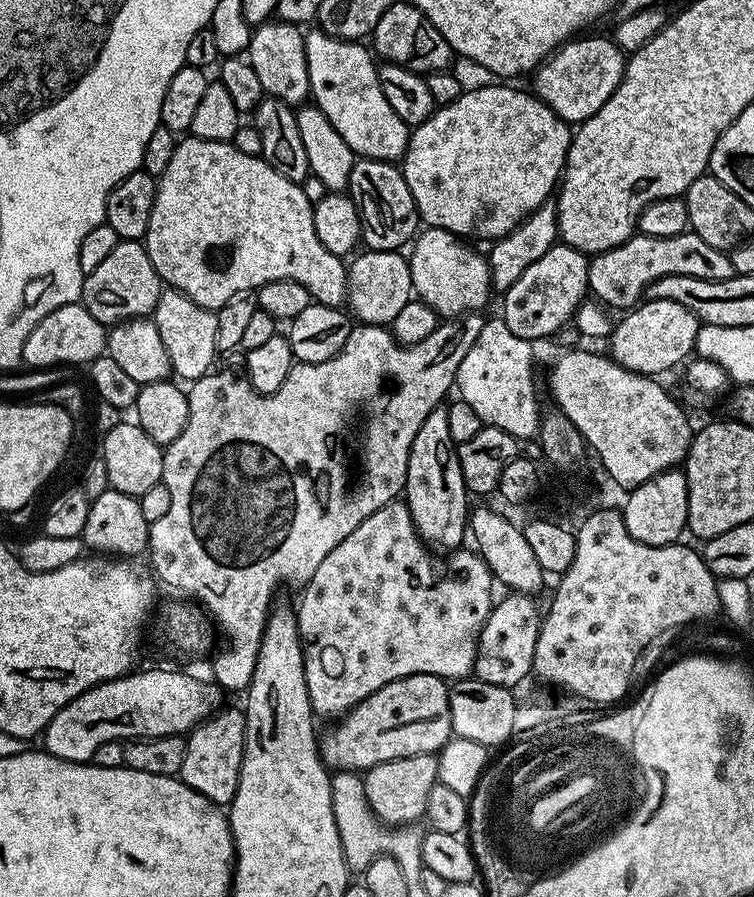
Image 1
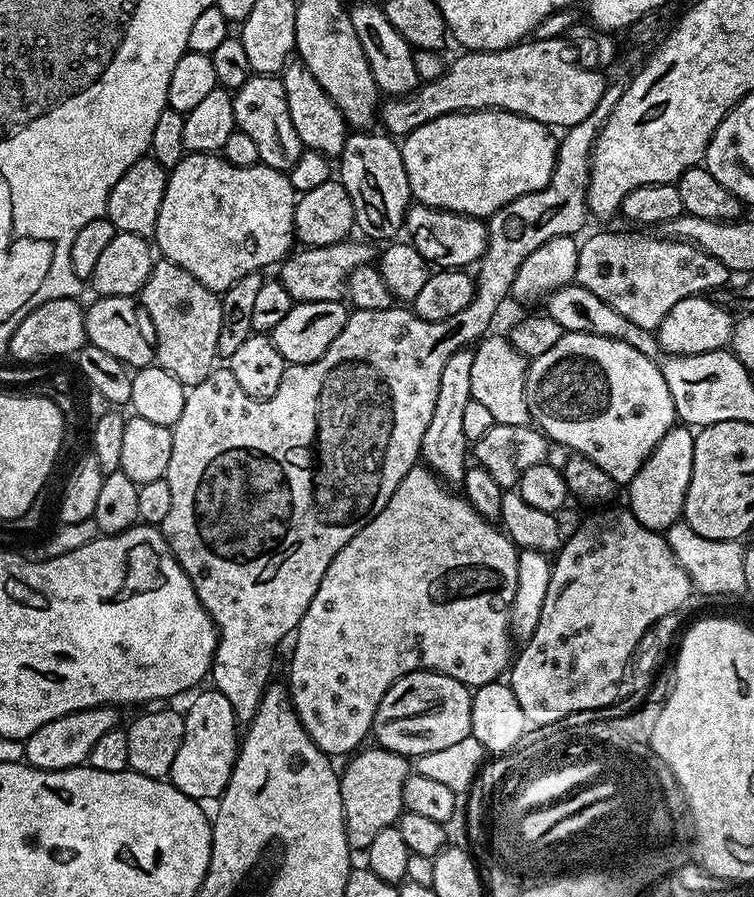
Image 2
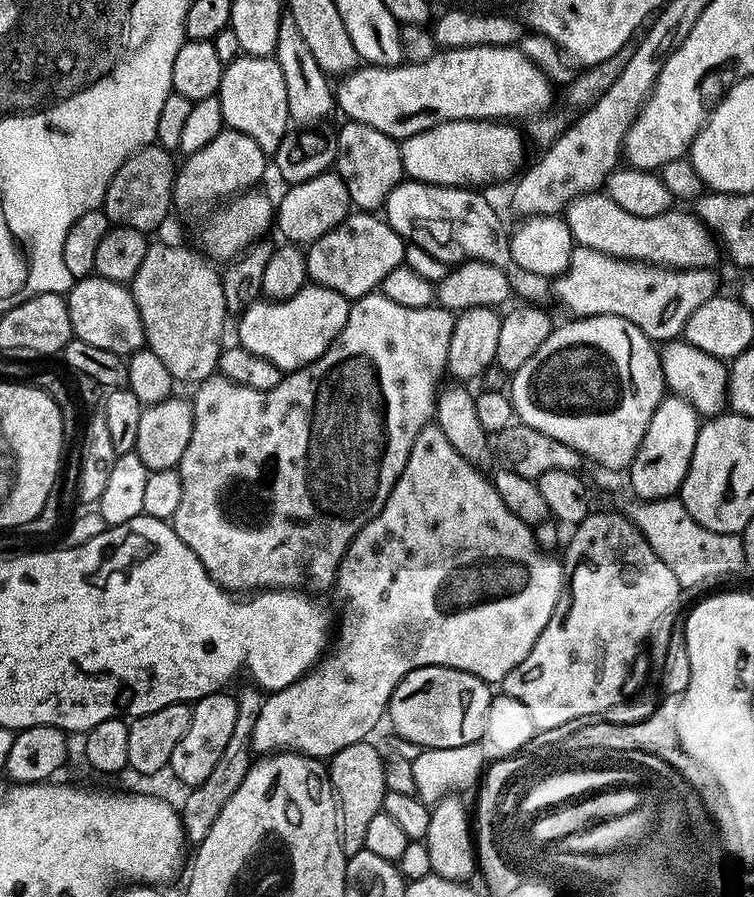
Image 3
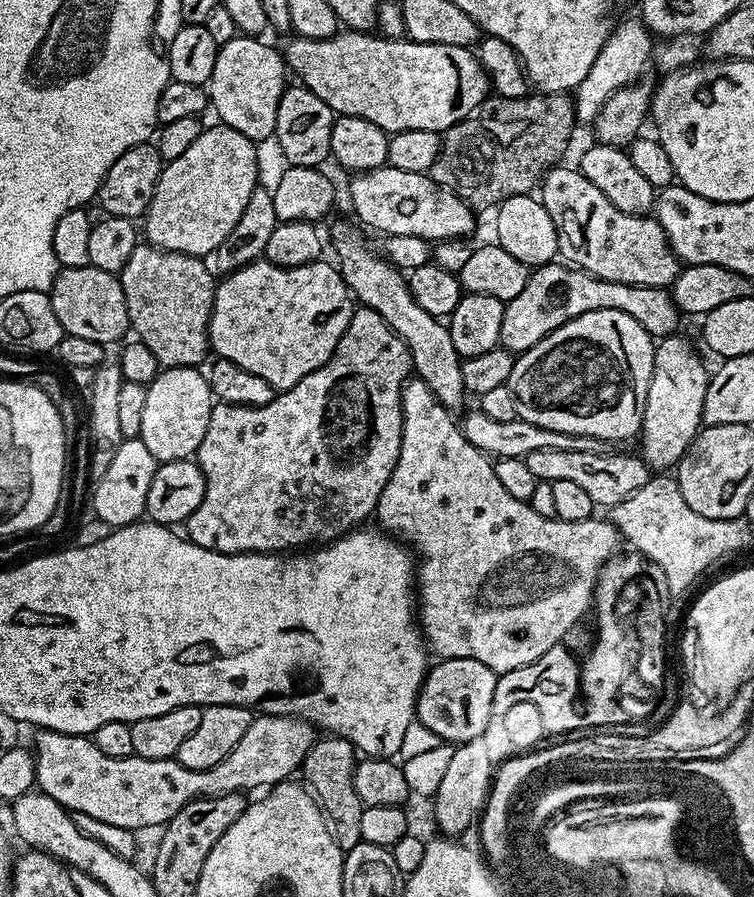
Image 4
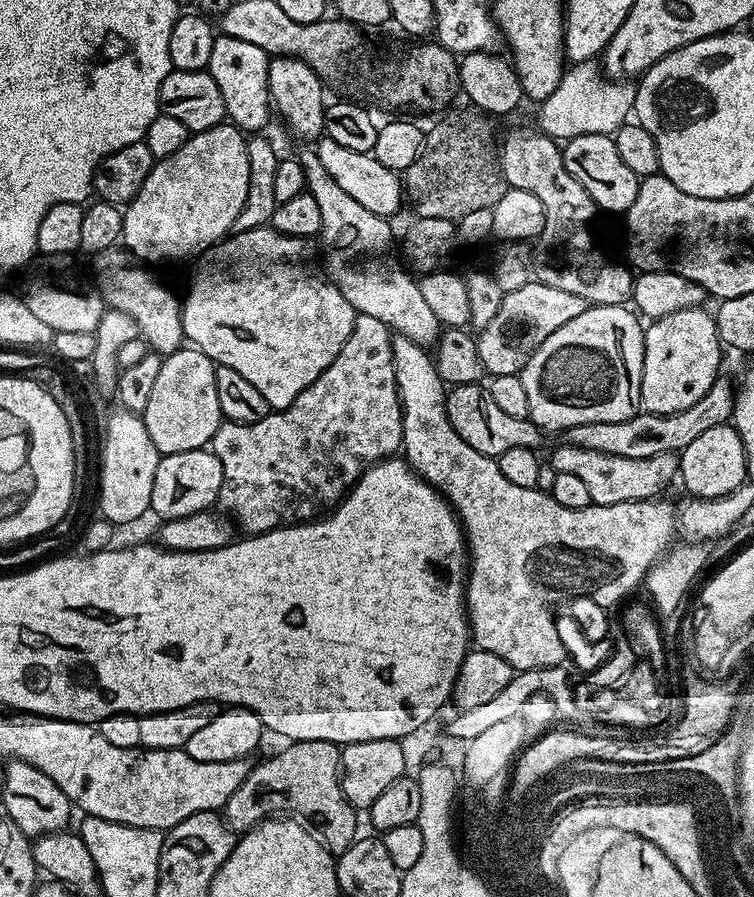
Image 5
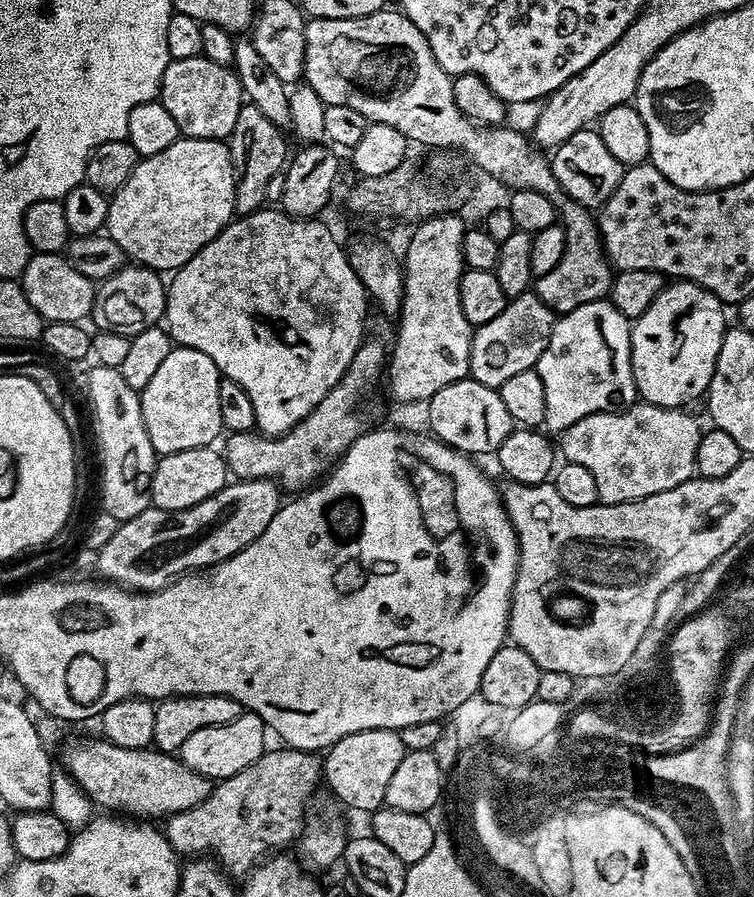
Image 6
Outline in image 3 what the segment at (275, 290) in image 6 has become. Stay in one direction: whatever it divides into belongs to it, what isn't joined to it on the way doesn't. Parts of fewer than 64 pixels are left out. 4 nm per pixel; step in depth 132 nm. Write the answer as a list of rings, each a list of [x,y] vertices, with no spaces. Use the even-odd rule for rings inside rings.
[[[309,283],[294,298],[285,300],[269,300],[261,298],[251,304],[245,312],[239,313],[236,324],[236,336],[239,347],[245,348],[250,354],[258,354],[258,358],[266,358],[266,362],[272,362],[280,368],[281,373],[296,372],[299,368],[305,368],[307,364],[314,363],[317,358],[338,338],[342,326],[346,326],[346,318],[350,302],[338,290],[323,288],[321,284]]]

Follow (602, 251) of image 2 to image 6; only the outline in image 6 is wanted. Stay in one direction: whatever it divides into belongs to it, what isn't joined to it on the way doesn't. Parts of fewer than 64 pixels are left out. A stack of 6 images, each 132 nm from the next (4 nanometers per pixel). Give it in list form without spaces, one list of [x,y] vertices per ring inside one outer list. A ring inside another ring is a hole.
[[[527,290],[520,296],[509,299],[498,318],[490,318],[490,322],[479,325],[472,333],[468,367],[471,379],[482,382],[482,386],[498,390],[502,382],[514,378],[514,374],[522,374],[522,370],[535,368],[540,355],[546,350],[557,319],[557,313],[546,306],[546,302],[542,302],[535,291]]]

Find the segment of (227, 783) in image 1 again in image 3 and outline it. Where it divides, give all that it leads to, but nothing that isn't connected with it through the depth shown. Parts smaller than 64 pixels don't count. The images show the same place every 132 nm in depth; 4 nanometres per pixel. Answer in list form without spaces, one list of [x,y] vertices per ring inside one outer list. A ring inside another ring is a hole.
[[[231,691],[215,692],[192,704],[190,730],[186,730],[186,734],[182,734],[182,742],[174,746],[174,754],[168,763],[170,772],[185,784],[185,789],[191,790],[206,782],[222,750],[226,750],[226,745],[230,743],[230,734],[234,734],[234,722],[238,722],[238,702]]]

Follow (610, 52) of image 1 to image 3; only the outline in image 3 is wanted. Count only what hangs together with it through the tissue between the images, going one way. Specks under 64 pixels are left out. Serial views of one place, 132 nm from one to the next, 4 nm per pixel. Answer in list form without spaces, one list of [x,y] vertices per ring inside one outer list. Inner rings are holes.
[[[494,45],[470,46],[469,48],[445,48],[437,50],[433,56],[426,58],[426,62],[418,62],[417,64],[395,64],[393,68],[383,68],[382,66],[374,66],[373,64],[364,64],[357,66],[353,72],[347,73],[339,77],[338,83],[335,85],[336,106],[342,113],[348,115],[349,121],[357,120],[363,124],[374,126],[374,130],[382,130],[382,134],[391,136],[393,140],[399,142],[410,138],[414,134],[418,134],[422,130],[430,130],[430,126],[438,126],[443,120],[490,120],[493,122],[520,122],[523,116],[527,118],[535,118],[551,109],[554,104],[554,96],[552,100],[552,91],[554,85],[548,80],[546,74],[539,69],[539,66],[530,60],[519,47],[496,47]]]

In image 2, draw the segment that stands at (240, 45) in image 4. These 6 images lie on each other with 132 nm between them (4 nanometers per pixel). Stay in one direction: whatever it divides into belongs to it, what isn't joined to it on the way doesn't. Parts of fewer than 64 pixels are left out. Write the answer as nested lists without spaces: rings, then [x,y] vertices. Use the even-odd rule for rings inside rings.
[[[254,74],[241,88],[235,89],[232,101],[236,127],[253,140],[260,163],[279,172],[291,172],[306,149],[298,138],[298,130],[294,130],[294,122],[290,122],[290,106],[286,106],[283,79],[279,75]]]

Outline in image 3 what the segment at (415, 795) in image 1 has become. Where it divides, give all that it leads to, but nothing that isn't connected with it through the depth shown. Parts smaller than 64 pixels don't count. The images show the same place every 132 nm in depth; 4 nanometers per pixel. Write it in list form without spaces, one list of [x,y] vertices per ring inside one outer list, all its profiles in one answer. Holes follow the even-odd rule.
[[[363,740],[354,742],[354,746],[346,746],[346,750],[338,750],[327,761],[328,780],[338,805],[338,823],[340,825],[340,845],[345,857],[358,854],[366,842],[366,830],[384,806],[384,794],[388,791],[384,777],[385,757],[380,756],[372,742]]]

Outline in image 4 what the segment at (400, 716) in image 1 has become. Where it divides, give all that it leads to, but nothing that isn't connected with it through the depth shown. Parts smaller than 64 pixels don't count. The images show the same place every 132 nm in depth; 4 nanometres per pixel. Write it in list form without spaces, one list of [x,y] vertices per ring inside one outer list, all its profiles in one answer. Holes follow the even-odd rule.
[[[474,658],[441,659],[436,663],[429,667],[416,699],[418,724],[429,728],[434,735],[441,736],[441,741],[456,746],[483,737],[488,723],[494,720],[492,703],[497,673],[492,672],[490,666],[482,666],[482,662]]]

